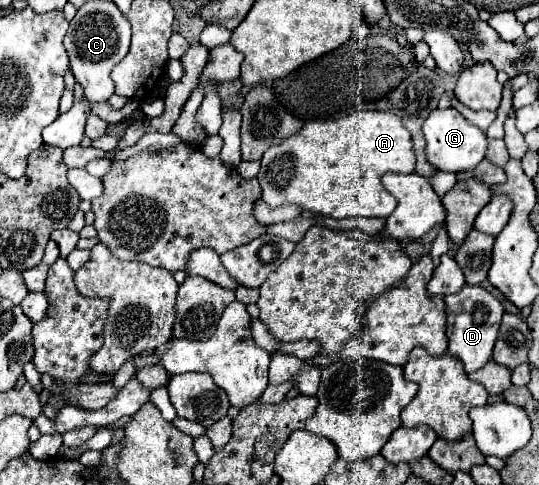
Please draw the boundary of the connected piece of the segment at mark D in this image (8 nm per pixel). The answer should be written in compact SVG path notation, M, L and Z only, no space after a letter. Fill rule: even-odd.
M466 284L458 294L446 296L444 302L446 302L446 316L448 316L446 320L448 352L458 360L462 360L464 370L468 374L476 372L492 358L492 348L496 342L498 326L502 322L504 306L494 294L490 294L482 286L472 286L472 284Z

